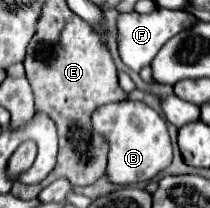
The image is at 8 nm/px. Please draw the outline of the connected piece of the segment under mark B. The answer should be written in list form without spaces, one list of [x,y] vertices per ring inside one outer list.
[[[125,100],[119,104],[107,104],[93,114],[93,128],[109,142],[109,166],[107,176],[113,184],[135,184],[155,178],[173,160],[173,146],[167,132],[165,118],[143,102]]]

